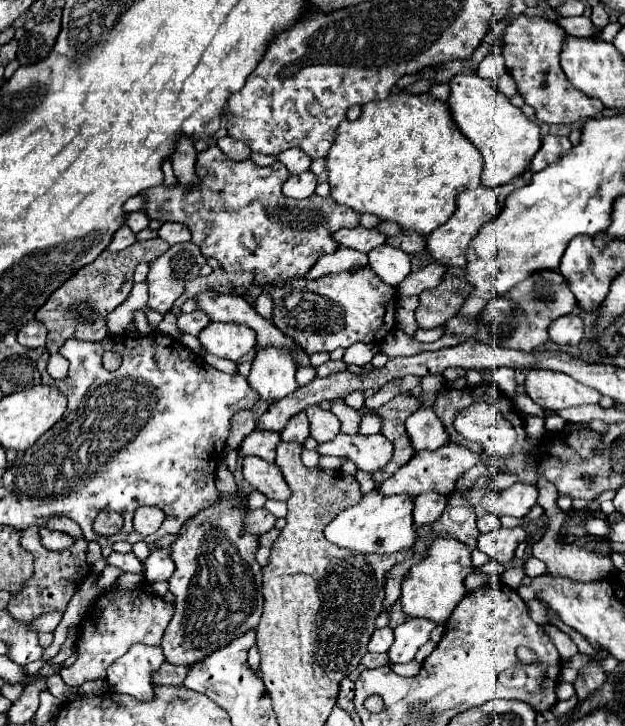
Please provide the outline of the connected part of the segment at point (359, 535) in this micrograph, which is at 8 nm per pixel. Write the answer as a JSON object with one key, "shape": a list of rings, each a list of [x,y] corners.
{"shape":[[[373,488],[369,494],[361,498],[359,504],[343,510],[337,514],[325,528],[325,536],[329,542],[349,548],[353,552],[363,554],[393,554],[415,544],[415,530],[413,530],[413,496],[399,494],[399,496],[383,496],[379,488]]]}

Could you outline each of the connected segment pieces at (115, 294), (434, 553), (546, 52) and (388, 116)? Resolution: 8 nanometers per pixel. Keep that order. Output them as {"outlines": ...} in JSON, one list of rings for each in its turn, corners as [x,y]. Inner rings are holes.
{"outlines":[[[[161,238],[135,242],[131,248],[125,248],[123,252],[109,252],[103,250],[99,258],[89,264],[87,268],[81,268],[75,276],[71,276],[59,290],[51,294],[51,298],[37,310],[35,318],[45,324],[47,328],[47,350],[49,354],[55,354],[65,340],[91,340],[101,342],[109,336],[107,330],[107,314],[113,312],[119,304],[123,304],[133,288],[133,272],[139,262],[151,262],[165,254],[169,250],[169,244]]],[[[435,538],[435,542],[429,548],[429,556],[409,570],[409,578],[405,578],[401,586],[403,612],[409,618],[425,618],[435,624],[447,624],[451,612],[467,594],[463,582],[471,572],[473,572],[473,564],[467,546],[463,546],[459,540]]],[[[515,16],[503,32],[503,58],[509,74],[515,78],[517,92],[525,104],[535,108],[537,120],[547,124],[573,124],[589,120],[605,106],[601,100],[589,98],[579,92],[559,68],[559,40],[563,38],[561,26],[537,16]]],[[[405,90],[391,92],[385,100],[367,102],[355,122],[343,120],[337,126],[335,142],[325,158],[331,198],[337,204],[345,204],[361,214],[375,214],[381,220],[393,220],[401,224],[401,228],[421,234],[431,234],[453,216],[457,194],[479,186],[479,172],[483,166],[477,148],[461,134],[451,118],[447,102],[431,94],[409,94]]]]}

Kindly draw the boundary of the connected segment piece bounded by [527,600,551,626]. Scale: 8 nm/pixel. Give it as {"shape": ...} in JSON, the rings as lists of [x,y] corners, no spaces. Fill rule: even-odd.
{"shape":[[[531,600],[531,602],[527,602],[527,606],[529,606],[531,618],[533,618],[537,624],[549,624],[549,626],[551,626],[551,620],[547,618],[547,610],[545,610],[545,606],[543,606],[539,600]]]}

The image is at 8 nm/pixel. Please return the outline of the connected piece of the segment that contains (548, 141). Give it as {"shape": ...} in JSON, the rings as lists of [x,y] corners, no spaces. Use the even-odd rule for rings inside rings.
{"shape":[[[553,134],[545,136],[543,144],[541,144],[541,150],[535,154],[535,158],[531,162],[531,170],[539,172],[545,166],[557,162],[559,156],[561,156],[561,152],[569,150],[569,148],[571,148],[571,142],[569,142],[567,136],[553,136]]]}

